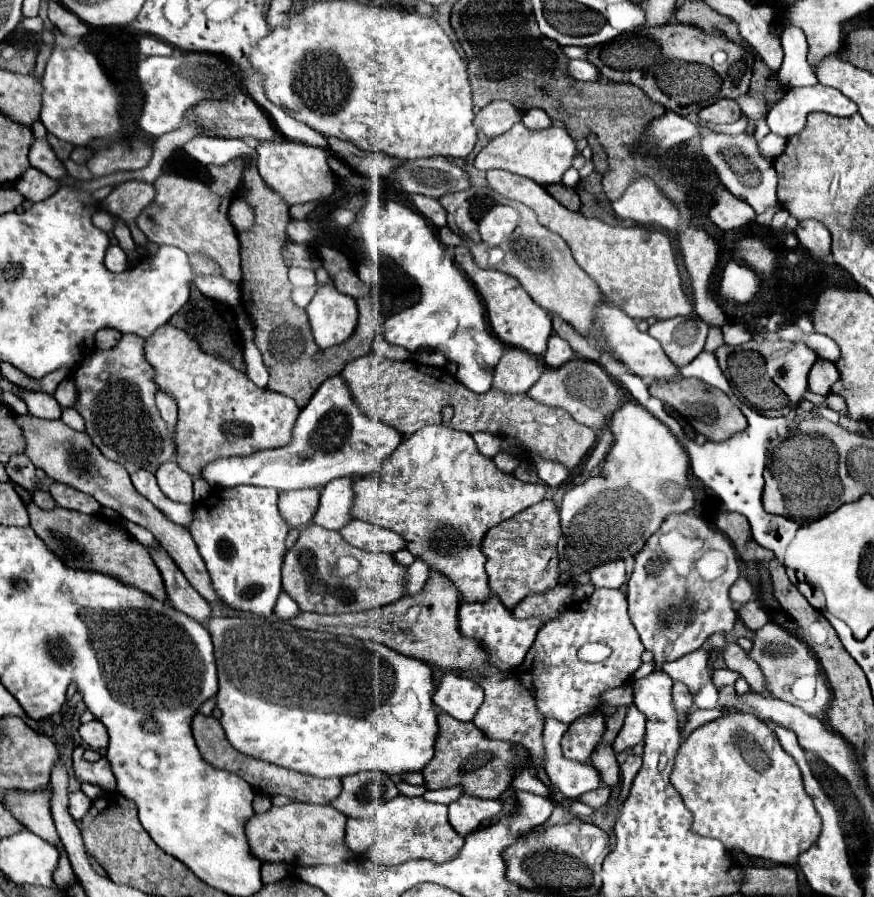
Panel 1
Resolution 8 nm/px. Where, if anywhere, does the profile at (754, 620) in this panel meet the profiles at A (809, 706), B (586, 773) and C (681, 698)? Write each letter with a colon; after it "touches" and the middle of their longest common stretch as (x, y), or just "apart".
A: touches (763, 626)
B: apart
C: apart

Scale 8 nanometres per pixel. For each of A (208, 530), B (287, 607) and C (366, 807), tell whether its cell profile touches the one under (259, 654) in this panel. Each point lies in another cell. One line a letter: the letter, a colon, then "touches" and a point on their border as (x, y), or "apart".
A: touches (253, 614)
B: touches (280, 619)
C: touches (355, 773)

